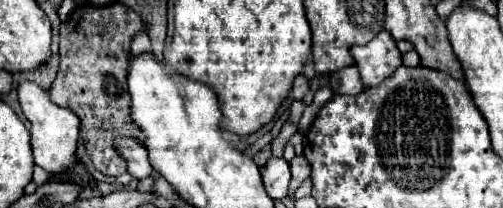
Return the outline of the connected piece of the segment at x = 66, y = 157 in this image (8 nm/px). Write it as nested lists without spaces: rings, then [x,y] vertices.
[[[24,80],[18,84],[18,100],[22,106],[24,116],[32,122],[32,152],[34,152],[34,162],[42,166],[50,174],[64,172],[76,162],[76,142],[78,142],[78,132],[80,132],[80,120],[70,108],[62,108],[54,104],[48,94],[32,80]]]

